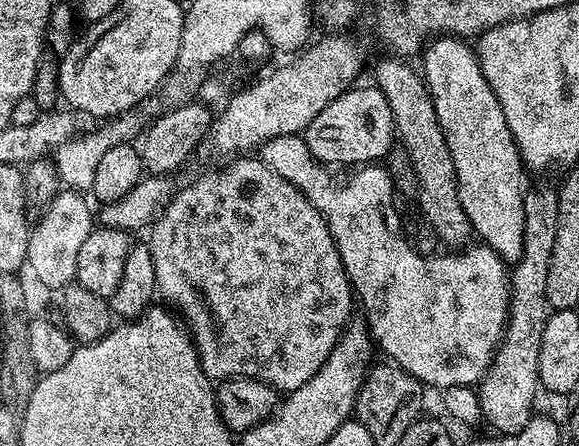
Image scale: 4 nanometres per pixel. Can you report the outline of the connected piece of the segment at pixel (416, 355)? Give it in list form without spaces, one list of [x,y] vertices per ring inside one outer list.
[[[301,135],[273,136],[268,143],[262,145],[260,159],[263,164],[267,164],[269,168],[276,170],[276,174],[280,174],[280,178],[292,182],[292,186],[301,190],[304,198],[308,198],[308,202],[312,202],[312,206],[324,218],[324,222],[338,247],[338,253],[342,259],[342,268],[346,271],[346,278],[350,281],[357,299],[358,296],[362,299],[362,308],[366,311],[367,321],[365,320],[365,323],[368,325],[368,332],[373,343],[377,347],[379,344],[390,355],[387,357],[393,363],[405,370],[410,376],[417,378],[418,383],[423,386],[431,384],[432,387],[438,388],[437,390],[445,390],[477,385],[494,360],[494,354],[502,342],[502,335],[506,333],[506,320],[510,317],[510,272],[507,261],[501,260],[489,246],[481,242],[471,243],[469,246],[463,247],[457,254],[448,254],[452,256],[418,256],[417,250],[408,241],[402,240],[401,234],[390,225],[390,215],[394,212],[394,180],[381,168],[383,166],[381,163],[368,163],[365,166],[355,167],[353,170],[347,171],[350,173],[345,176],[342,173],[345,171],[335,170],[333,167],[317,161],[312,156],[311,151],[308,150],[308,146],[305,145]]]

